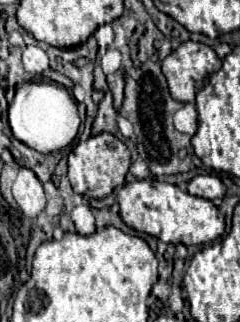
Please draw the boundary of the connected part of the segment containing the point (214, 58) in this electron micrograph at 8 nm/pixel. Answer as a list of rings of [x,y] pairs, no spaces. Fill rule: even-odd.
[[[187,40],[163,60],[169,92],[179,102],[195,102],[197,86],[221,68],[219,56],[201,42]]]

